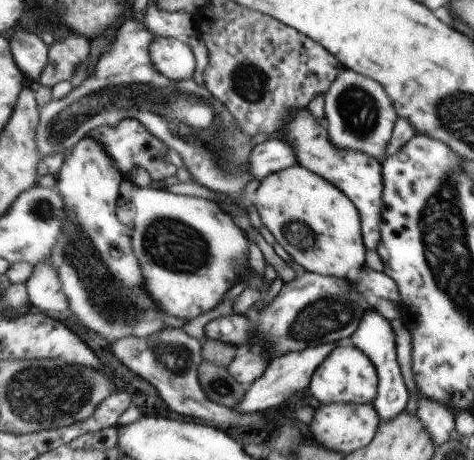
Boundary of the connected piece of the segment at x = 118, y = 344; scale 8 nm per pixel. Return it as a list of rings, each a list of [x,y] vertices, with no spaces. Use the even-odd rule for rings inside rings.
[[[166,327],[150,337],[126,337],[109,341],[110,351],[130,371],[152,384],[163,401],[176,413],[202,419],[212,425],[246,425],[262,427],[264,417],[260,413],[241,413],[240,410],[225,407],[212,401],[200,385],[199,365],[203,362],[202,341],[190,337],[182,328]]]

